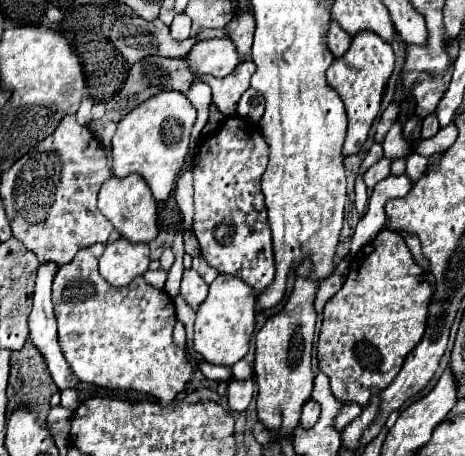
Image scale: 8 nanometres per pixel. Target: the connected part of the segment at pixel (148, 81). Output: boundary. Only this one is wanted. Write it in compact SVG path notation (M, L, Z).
M147 56L143 60L139 60L137 64L133 64L129 68L129 74L121 86L121 90L105 102L107 106L107 114L104 117L96 122L91 123L90 128L92 127L96 134L101 134L105 122L113 120L117 123L125 114L129 114L135 106L139 106L141 102L149 100L151 96L159 94L159 92L165 92L165 90L177 90L177 92L183 92L187 94L191 84L195 82L195 72L189 68L189 64L183 60L183 58L161 58L161 56Z

